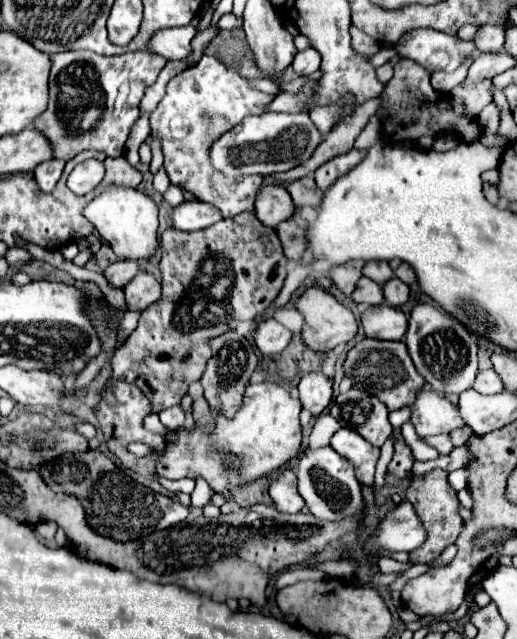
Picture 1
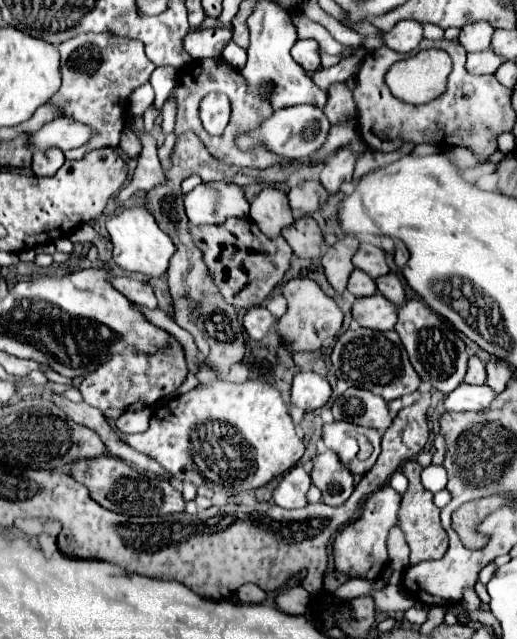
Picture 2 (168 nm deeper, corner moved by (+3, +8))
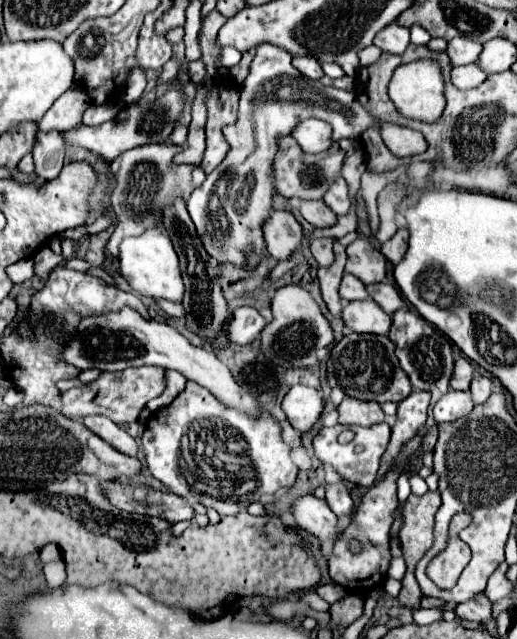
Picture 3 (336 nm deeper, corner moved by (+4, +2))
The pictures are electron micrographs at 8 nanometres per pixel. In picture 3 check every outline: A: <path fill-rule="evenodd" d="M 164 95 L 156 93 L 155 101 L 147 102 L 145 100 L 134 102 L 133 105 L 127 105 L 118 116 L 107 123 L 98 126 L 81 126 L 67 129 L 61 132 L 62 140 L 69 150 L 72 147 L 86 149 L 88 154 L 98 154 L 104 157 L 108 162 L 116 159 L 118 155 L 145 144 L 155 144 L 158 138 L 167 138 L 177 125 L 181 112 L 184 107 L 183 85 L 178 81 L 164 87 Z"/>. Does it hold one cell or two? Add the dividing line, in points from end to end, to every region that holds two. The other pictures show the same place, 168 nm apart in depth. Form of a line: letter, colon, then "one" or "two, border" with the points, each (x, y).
A: one

